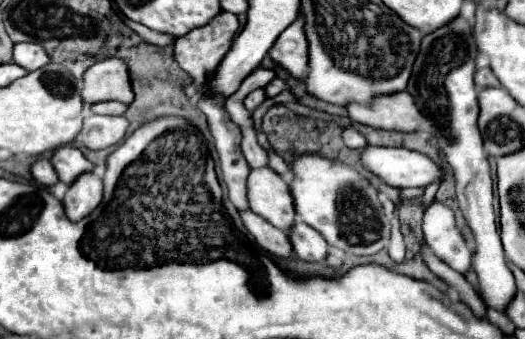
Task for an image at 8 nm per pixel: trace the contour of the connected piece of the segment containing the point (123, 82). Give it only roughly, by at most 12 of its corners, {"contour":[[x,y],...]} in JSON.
{"contour":[[109,57],[83,75],[83,101],[135,99],[125,59]]}

